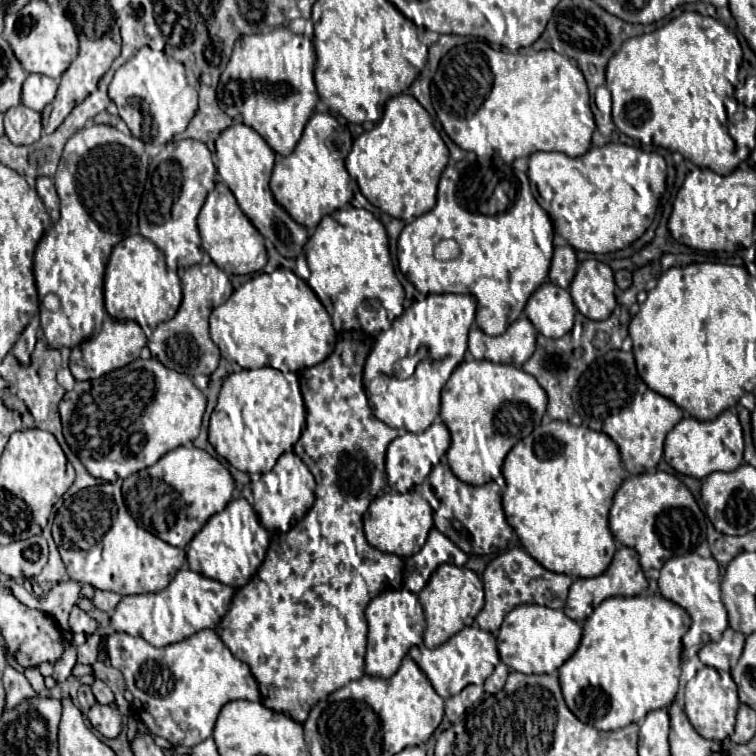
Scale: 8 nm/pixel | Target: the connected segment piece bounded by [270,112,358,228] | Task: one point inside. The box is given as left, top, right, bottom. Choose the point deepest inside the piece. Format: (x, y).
(311, 182)

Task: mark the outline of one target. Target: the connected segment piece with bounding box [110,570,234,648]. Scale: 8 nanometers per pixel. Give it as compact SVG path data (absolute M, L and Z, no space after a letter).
M180 570L168 588L154 594L124 596L116 610L110 614L112 628L116 632L126 632L130 636L142 636L156 648L176 644L204 628L216 628L228 610L234 596L234 588L206 578L192 570Z

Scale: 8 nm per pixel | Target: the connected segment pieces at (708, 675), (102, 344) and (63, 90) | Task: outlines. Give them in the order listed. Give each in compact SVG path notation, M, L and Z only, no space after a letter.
M704 666L684 688L684 712L694 730L708 740L726 740L734 732L738 706L738 686L730 672L720 672L716 668Z
M108 316L104 320L100 334L92 336L92 338L84 340L82 344L78 344L76 348L72 348L68 366L76 380L94 380L116 368L124 368L124 364L130 364L132 360L136 360L140 356L140 350L144 344L146 344L146 336L136 322L132 322L132 320L120 322L120 320L114 320Z
M112 26L100 38L88 38L84 32L80 32L80 54L70 64L70 68L62 74L62 82L58 86L56 98L42 112L42 126L44 126L46 134L52 134L64 122L64 118L72 112L72 108L78 106L88 94L92 94L98 88L98 80L108 72L108 68L112 66L112 62L118 56L120 56L120 38L118 38L118 28L116 26Z

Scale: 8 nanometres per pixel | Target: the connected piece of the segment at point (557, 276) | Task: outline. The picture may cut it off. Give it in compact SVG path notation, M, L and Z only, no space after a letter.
M556 246L550 266L550 280L560 288L568 288L576 276L578 258L572 246Z

